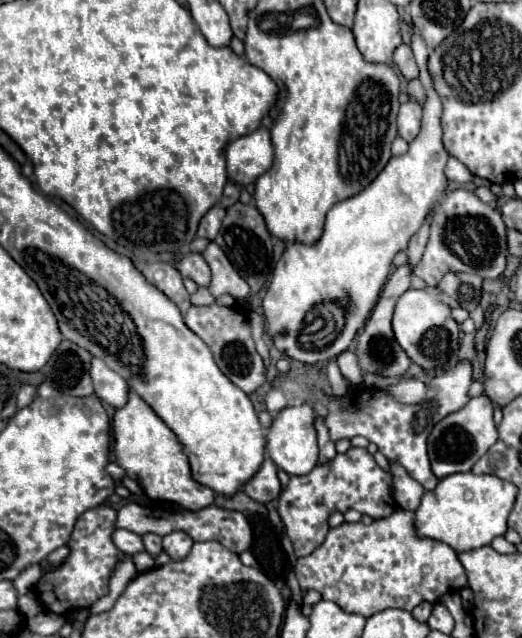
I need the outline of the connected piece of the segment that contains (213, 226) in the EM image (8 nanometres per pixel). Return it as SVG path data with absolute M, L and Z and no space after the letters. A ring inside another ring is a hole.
M214 206L212 210L206 212L206 216L200 220L198 226L198 236L206 238L206 240L214 240L218 230L220 230L220 222L224 218L224 210L220 206Z

